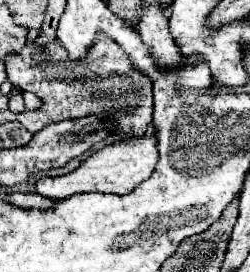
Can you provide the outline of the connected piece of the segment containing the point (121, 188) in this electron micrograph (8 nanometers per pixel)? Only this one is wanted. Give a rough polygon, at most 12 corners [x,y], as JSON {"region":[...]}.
{"region":[[155,136],[93,152],[73,172],[35,182],[63,200],[129,194],[159,160]]}

